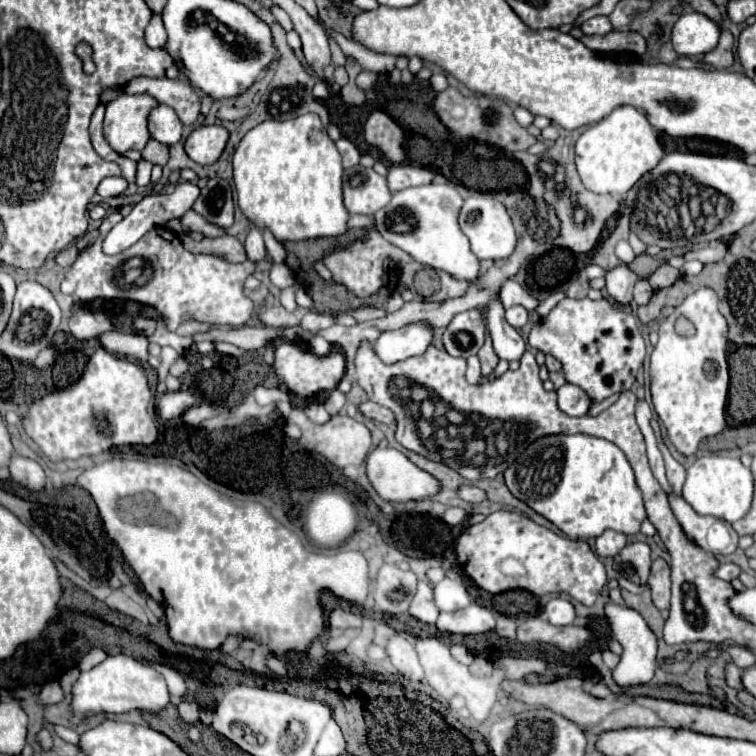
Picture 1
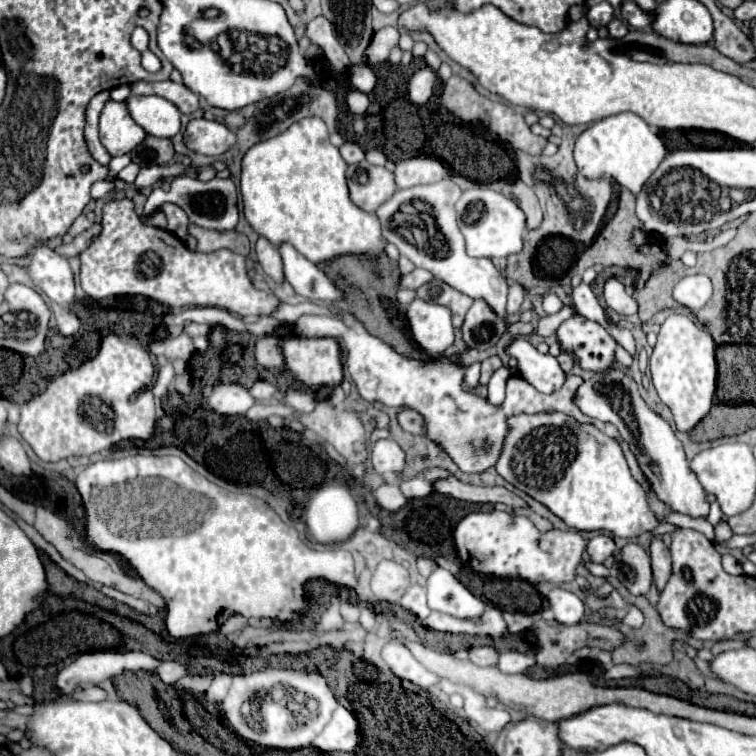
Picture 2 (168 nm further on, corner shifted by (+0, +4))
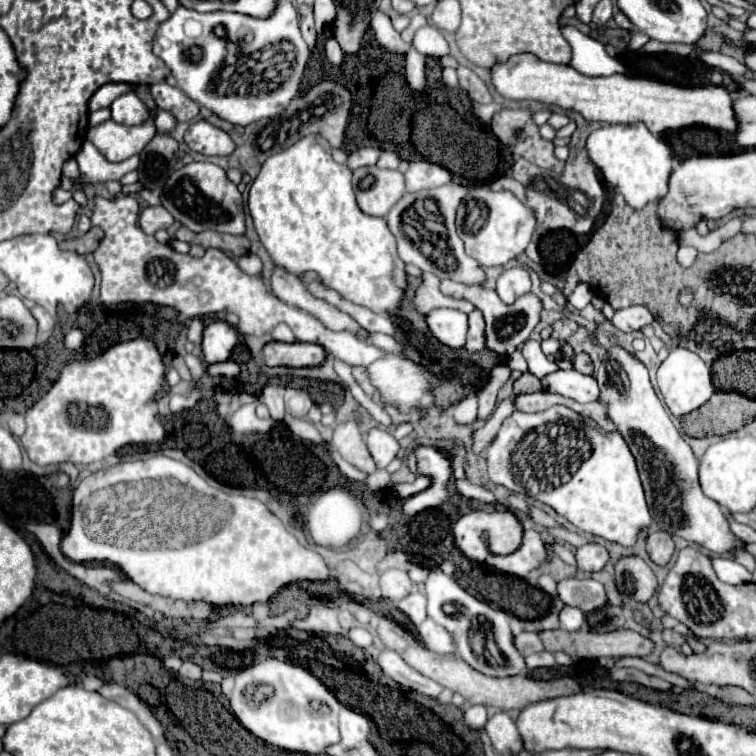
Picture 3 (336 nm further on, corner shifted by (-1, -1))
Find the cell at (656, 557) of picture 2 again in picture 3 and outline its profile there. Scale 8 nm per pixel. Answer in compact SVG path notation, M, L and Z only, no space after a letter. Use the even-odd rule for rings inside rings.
M652 532L646 540L646 552L652 562L656 562L658 566L666 566L672 558L672 552L674 552L674 542L672 542L670 534Z

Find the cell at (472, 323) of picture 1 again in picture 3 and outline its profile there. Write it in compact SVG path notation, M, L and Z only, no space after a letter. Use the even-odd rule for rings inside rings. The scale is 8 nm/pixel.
M446 280L440 284L440 288L444 290L446 296L464 296L466 300L470 300L482 314L484 314L484 322L486 322L486 330L484 330L484 344L488 350L496 352L496 354L512 354L520 344L524 344L530 336L530 332L534 330L534 326L540 320L540 310L542 304L534 294L526 294L522 296L518 302L514 302L512 306L502 304L502 300L498 298L498 294L490 288L484 286L474 286L474 288L466 288L464 284L454 284L452 280Z

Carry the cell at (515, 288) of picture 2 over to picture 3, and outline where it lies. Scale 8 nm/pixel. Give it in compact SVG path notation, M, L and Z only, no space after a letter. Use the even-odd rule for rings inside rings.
M510 268L504 270L498 278L496 292L504 304L514 304L520 296L530 292L530 276L524 268Z

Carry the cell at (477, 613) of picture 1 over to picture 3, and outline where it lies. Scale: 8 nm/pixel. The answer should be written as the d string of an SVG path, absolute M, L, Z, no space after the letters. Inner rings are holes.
M430 618L424 620L418 626L418 638L432 652L438 652L438 654L456 652L456 642L454 642L452 634L446 628L442 628L440 624L436 624L434 620L430 620Z

